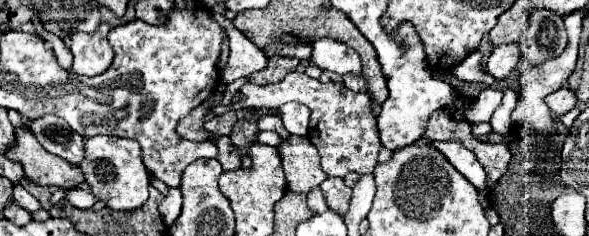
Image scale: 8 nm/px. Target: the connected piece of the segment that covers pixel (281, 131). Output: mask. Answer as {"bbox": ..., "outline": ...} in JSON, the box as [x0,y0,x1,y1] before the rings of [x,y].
{"bbox":[258,115,290,138],"outline":[[[265,115],[258,120],[260,131],[275,131],[281,138],[288,138],[290,134],[284,128],[282,120],[277,115]]]}

